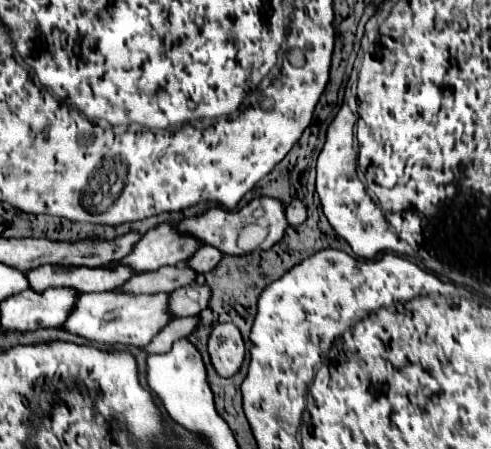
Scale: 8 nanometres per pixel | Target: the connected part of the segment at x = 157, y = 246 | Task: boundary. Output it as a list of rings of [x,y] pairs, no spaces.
[[[159,224],[149,230],[123,260],[111,262],[105,268],[117,268],[121,264],[129,266],[135,274],[153,272],[161,266],[177,266],[189,260],[199,246],[201,242],[193,236],[181,236],[175,224]]]

